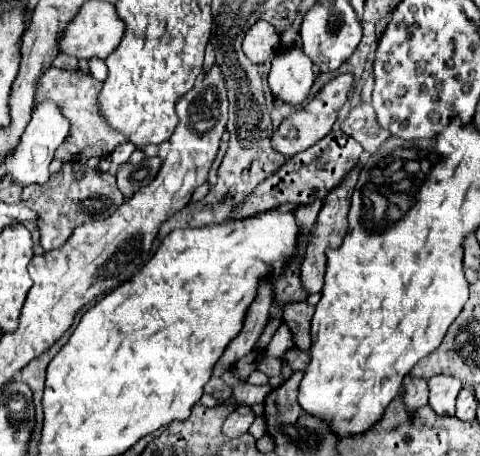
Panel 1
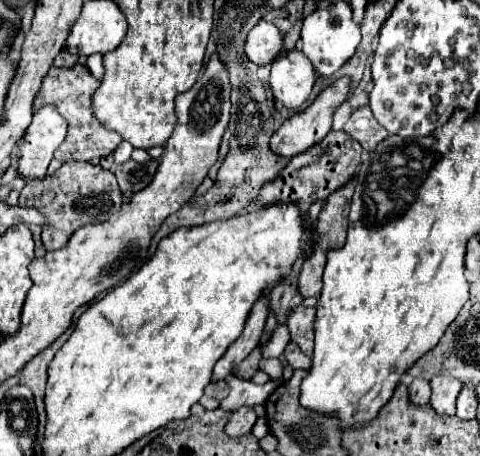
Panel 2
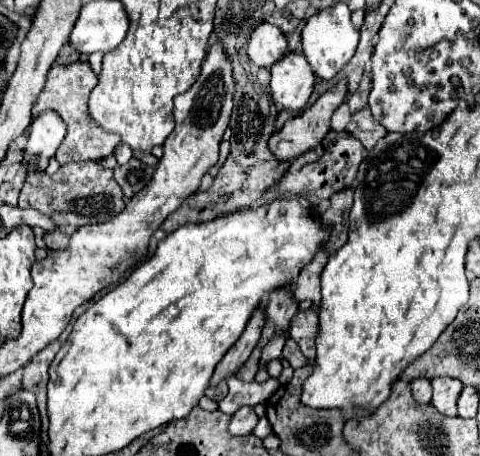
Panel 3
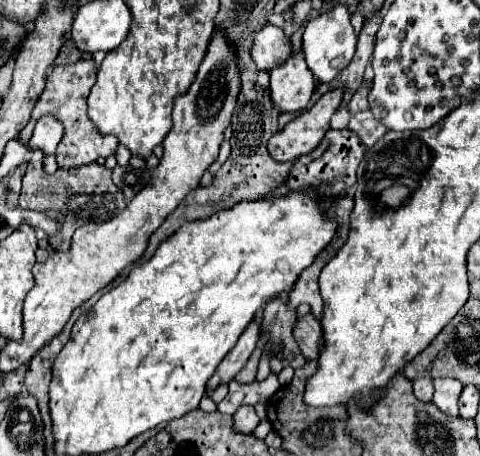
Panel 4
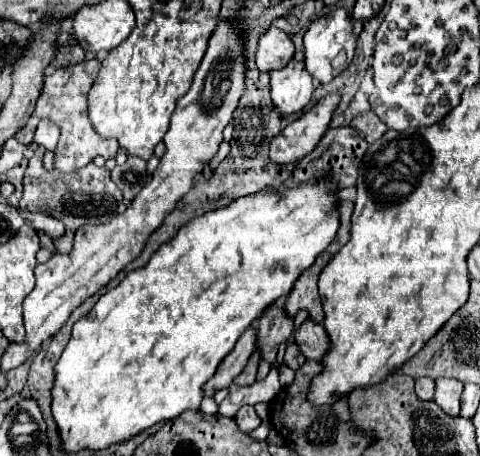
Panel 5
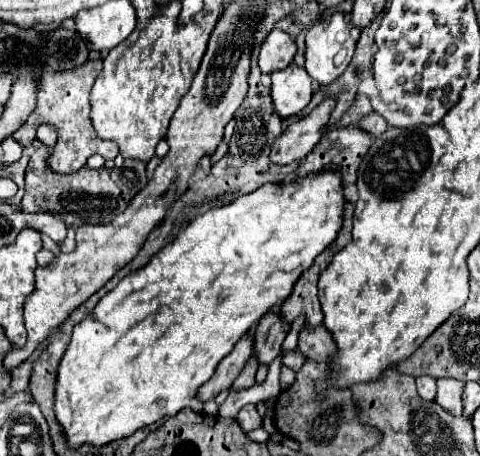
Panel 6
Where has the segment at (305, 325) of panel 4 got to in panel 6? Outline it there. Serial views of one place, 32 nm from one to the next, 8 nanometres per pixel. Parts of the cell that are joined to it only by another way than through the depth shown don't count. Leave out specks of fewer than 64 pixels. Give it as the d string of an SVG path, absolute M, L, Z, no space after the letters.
M304 326L298 334L298 350L316 362L328 362L336 350L330 332L324 326Z

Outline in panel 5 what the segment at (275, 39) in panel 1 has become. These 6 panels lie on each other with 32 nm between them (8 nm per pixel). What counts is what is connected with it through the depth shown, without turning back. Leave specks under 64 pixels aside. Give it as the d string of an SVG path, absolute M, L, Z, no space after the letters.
M270 26L258 38L256 50L256 66L260 72L272 72L294 56L294 44L286 32L276 26Z

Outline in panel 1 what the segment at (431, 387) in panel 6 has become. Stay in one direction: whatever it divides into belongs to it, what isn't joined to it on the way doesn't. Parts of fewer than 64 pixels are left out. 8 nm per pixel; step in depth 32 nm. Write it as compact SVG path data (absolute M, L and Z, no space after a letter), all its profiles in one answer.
M412 378L406 386L404 386L404 406L408 408L408 412L416 412L418 408L428 404L428 382L420 380L420 378Z

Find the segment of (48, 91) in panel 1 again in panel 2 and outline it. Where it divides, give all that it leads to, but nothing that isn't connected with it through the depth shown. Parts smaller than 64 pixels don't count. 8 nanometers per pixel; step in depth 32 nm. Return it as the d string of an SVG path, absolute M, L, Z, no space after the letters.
M76 64L74 68L56 68L52 66L46 74L46 82L42 84L42 90L36 94L34 110L40 108L40 104L56 104L58 112L68 120L68 136L58 146L58 160L70 162L70 160L92 160L92 158L104 158L114 152L114 148L122 142L122 136L106 130L102 122L94 116L92 110L92 96L98 90L100 82L90 74L86 66Z

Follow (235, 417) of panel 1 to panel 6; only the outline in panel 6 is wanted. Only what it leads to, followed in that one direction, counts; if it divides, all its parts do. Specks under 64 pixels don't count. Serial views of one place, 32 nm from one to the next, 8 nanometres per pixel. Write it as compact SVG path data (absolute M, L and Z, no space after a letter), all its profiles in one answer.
M254 404L244 406L244 408L238 412L236 420L238 420L238 424L240 424L240 428L242 428L244 432L250 432L250 430L254 430L254 428L260 428L260 426L262 426L262 418L258 416L258 412L256 412L256 406L254 406Z

